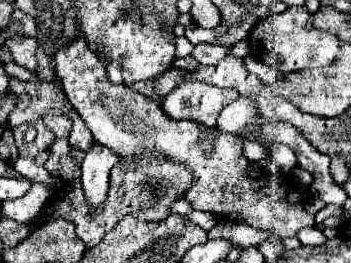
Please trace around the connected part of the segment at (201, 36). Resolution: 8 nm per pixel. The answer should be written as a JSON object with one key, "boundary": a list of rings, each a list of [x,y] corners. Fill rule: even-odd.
{"boundary":[[[194,23],[186,26],[185,37],[193,44],[198,43],[213,43],[219,36],[227,33],[227,26],[224,27],[220,24],[213,29],[204,29]]]}

